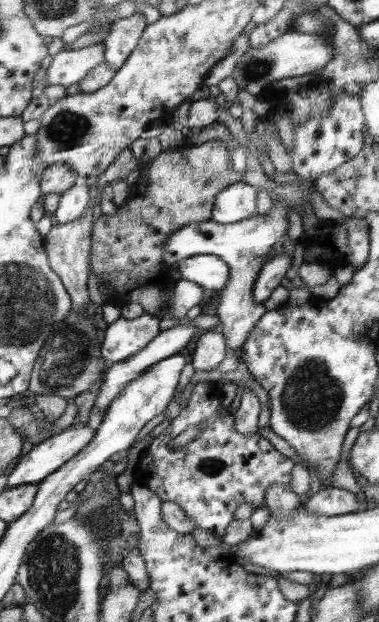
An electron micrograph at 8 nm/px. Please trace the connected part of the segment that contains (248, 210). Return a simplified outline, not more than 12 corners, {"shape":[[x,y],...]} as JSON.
{"shape":[[234,185],[217,195],[212,219],[233,224],[257,214],[256,192]]}

